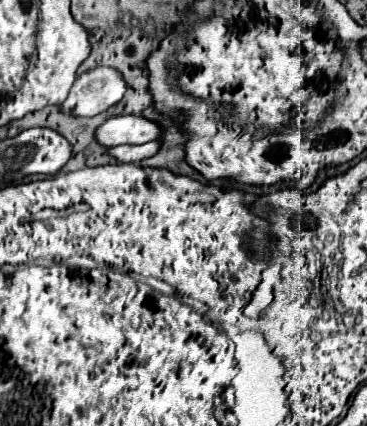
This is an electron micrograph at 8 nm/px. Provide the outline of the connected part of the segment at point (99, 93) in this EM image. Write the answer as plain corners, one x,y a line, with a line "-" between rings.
98,67
98,71
86,71
84,75
80,75
74,81
74,87
72,87
66,103
60,105
60,111
66,115
72,115
72,117
94,117
94,115
110,109
112,105
116,105
124,93
126,93
126,83
118,75
118,71
114,71
110,67

